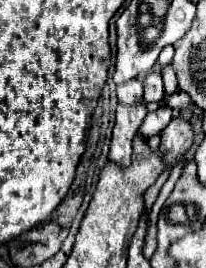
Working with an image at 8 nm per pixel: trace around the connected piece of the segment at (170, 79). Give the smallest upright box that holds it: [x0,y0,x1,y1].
[162,67,178,95]

